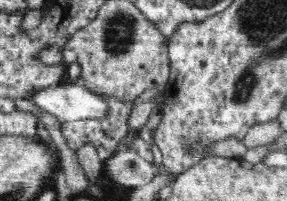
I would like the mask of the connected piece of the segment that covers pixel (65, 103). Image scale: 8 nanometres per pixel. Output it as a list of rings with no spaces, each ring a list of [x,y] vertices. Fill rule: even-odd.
[[[60,82],[45,89],[31,89],[27,99],[57,117],[59,122],[97,120],[110,113],[109,106],[99,96],[92,94],[79,83],[63,85]]]

